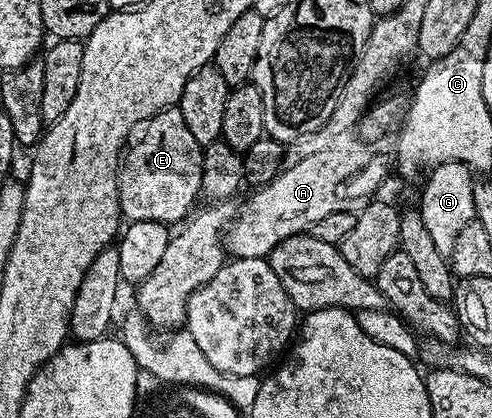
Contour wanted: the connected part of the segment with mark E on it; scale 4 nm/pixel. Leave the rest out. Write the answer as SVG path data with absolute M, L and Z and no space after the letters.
M178 106L153 116L142 131L136 141L127 145L120 161L120 215L128 222L141 220L172 226L175 220L183 221L193 211L192 203L201 199L204 150L194 142L194 134L190 134Z

